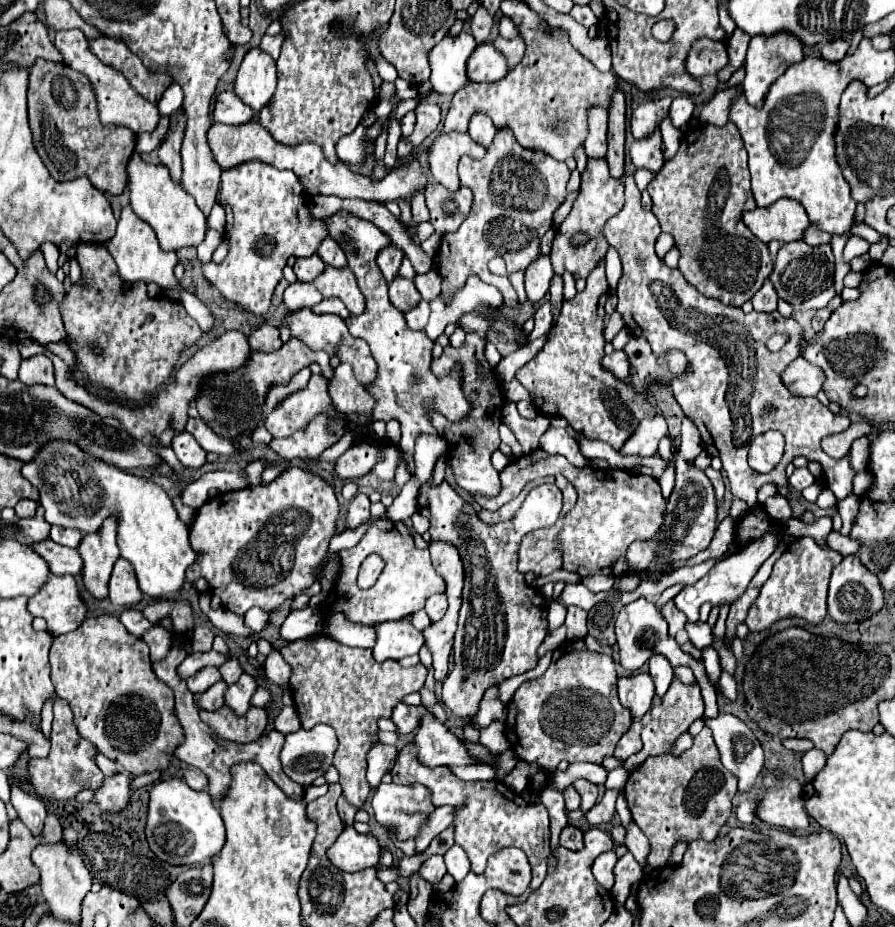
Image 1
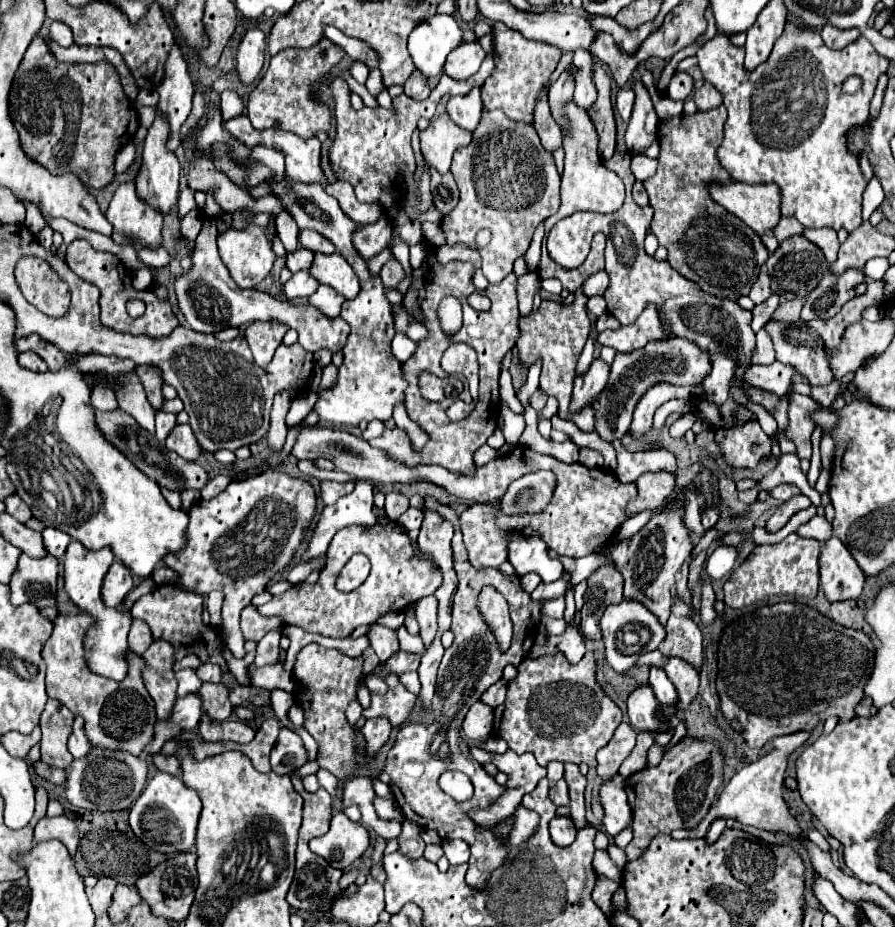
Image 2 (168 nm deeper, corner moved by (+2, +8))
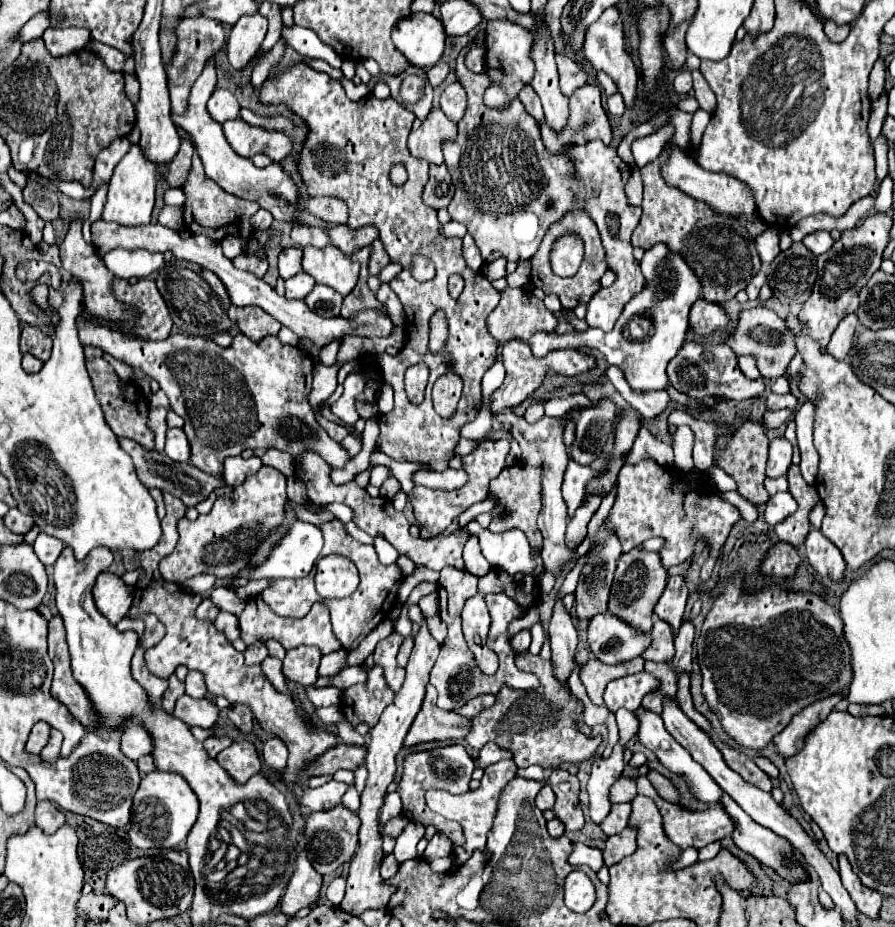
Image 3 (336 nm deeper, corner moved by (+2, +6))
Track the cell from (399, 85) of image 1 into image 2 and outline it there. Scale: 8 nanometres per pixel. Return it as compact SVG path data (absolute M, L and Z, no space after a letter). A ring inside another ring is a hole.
M371 69L369 79L367 79L365 85L367 85L367 89L369 89L369 93L371 93L373 97L377 97L381 91L387 89L385 83L383 83L383 77L381 77L381 71L379 71L379 69Z

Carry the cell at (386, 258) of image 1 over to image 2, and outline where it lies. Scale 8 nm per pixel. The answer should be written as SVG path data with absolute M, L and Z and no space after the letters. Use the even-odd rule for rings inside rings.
M381 217L373 225L365 225L353 235L353 243L363 259L371 259L379 255L383 249L387 249L393 241L393 231L391 231L391 221L387 217Z

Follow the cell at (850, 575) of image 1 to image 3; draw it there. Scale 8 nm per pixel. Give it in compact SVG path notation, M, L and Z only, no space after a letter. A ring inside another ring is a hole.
M811 529L805 537L805 557L809 565L823 577L829 575L833 581L841 581L845 575L845 561L841 557L841 551L821 537L819 529Z

